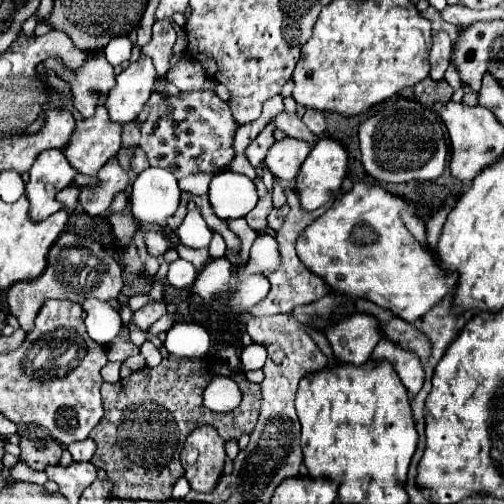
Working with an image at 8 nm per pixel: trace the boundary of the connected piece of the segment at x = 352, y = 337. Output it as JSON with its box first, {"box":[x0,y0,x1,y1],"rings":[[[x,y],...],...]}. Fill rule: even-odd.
{"box":[324,313,380,365],"rings":[[[356,313],[340,319],[338,325],[326,329],[324,335],[340,363],[364,365],[370,359],[370,351],[374,351],[380,341],[380,323],[370,315]]]}

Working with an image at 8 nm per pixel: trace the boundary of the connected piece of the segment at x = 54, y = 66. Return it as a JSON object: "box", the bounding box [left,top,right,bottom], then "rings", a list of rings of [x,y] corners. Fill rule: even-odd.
{"box":[46,49,114,117],"rings":[[[102,49],[90,51],[90,63],[78,71],[68,71],[58,59],[48,59],[46,67],[50,67],[58,77],[68,81],[72,95],[74,95],[74,107],[80,111],[82,117],[92,117],[96,103],[102,93],[108,93],[114,83],[114,67],[104,59]]]}

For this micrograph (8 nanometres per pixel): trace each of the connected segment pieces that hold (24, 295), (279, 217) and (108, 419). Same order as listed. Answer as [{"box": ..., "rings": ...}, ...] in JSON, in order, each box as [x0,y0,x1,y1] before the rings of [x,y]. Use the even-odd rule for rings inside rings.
[{"box":[8,233,122,333],"rings":[[[62,233],[48,251],[46,271],[38,279],[22,281],[8,289],[8,309],[12,305],[10,313],[18,319],[20,327],[30,333],[34,319],[46,299],[68,299],[82,303],[86,297],[98,297],[102,301],[112,301],[118,299],[122,287],[122,267],[114,259],[112,249],[104,249],[102,245],[74,233]]]},{"box":[268,205,290,231],"rings":[[[284,205],[284,207],[280,207],[280,209],[272,209],[270,211],[270,215],[268,215],[268,227],[272,229],[272,231],[276,231],[276,229],[280,229],[280,225],[284,223],[284,219],[286,219],[286,213],[288,213],[290,209],[288,209],[288,205]]]},{"box":[90,355,262,501],"rings":[[[170,355],[168,359],[162,359],[162,363],[154,369],[144,367],[114,385],[104,383],[102,385],[102,405],[104,405],[104,417],[100,419],[96,429],[90,433],[90,437],[98,445],[92,463],[98,469],[106,471],[108,479],[114,481],[114,493],[112,493],[114,497],[158,501],[158,499],[170,499],[174,483],[182,477],[180,451],[182,451],[182,445],[184,445],[188,433],[198,429],[198,425],[212,425],[214,429],[218,429],[218,433],[224,441],[238,441],[240,435],[244,435],[244,433],[250,435],[250,431],[256,427],[256,421],[260,415],[262,395],[260,395],[260,385],[250,383],[246,379],[244,371],[232,371],[216,357],[178,359],[178,357]],[[216,375],[232,377],[238,383],[238,387],[242,389],[242,403],[230,413],[214,413],[202,405],[202,393]]]}]

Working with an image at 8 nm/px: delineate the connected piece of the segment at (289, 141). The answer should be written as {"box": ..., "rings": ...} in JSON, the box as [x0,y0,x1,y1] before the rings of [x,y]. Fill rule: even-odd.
{"box":[264,137,310,181],"rings":[[[286,137],[282,141],[276,141],[268,149],[268,155],[264,159],[264,167],[276,179],[280,179],[280,181],[292,181],[298,175],[300,165],[308,157],[308,153],[310,153],[310,143]]]}

